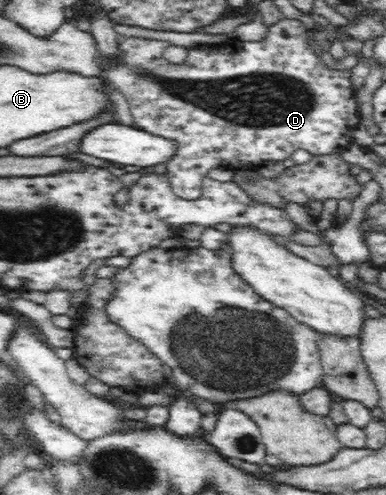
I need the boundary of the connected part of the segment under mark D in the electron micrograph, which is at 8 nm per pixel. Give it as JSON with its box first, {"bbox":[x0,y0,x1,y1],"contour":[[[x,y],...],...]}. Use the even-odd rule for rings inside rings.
{"bbox":[99,18,360,200],"contour":[[[284,18],[272,27],[268,27],[267,34],[261,40],[228,40],[219,45],[209,46],[208,48],[186,48],[186,57],[182,63],[171,63],[163,57],[163,52],[170,42],[166,40],[144,39],[137,37],[120,36],[118,46],[122,50],[119,58],[115,58],[113,62],[106,62],[106,58],[99,58],[99,68],[103,76],[112,82],[123,94],[129,102],[129,111],[133,120],[133,126],[156,134],[156,136],[163,136],[164,138],[172,138],[175,140],[175,145],[178,149],[175,150],[174,157],[171,157],[166,162],[167,178],[171,183],[173,193],[179,198],[185,200],[195,200],[201,196],[201,188],[203,180],[207,177],[207,172],[211,168],[218,166],[231,168],[247,168],[247,166],[261,166],[267,160],[283,160],[287,156],[291,156],[297,148],[302,148],[313,154],[331,154],[331,151],[341,150],[343,147],[349,146],[353,143],[351,132],[360,124],[359,116],[359,102],[356,96],[356,91],[351,83],[350,69],[336,69],[329,67],[323,63],[321,57],[315,53],[315,48],[311,48],[309,43],[309,31],[305,29],[305,25],[299,20]]]}

